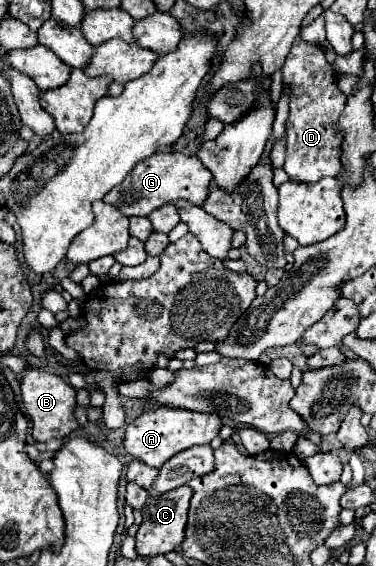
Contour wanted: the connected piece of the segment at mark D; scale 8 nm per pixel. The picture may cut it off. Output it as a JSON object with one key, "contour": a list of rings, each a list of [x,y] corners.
{"contour":[[[296,37],[282,65],[282,93],[290,93],[290,115],[286,119],[286,163],[284,169],[294,181],[314,183],[322,177],[336,177],[342,169],[340,143],[342,137],[334,125],[344,109],[346,95],[338,89],[332,65],[326,61],[324,49]]]}

